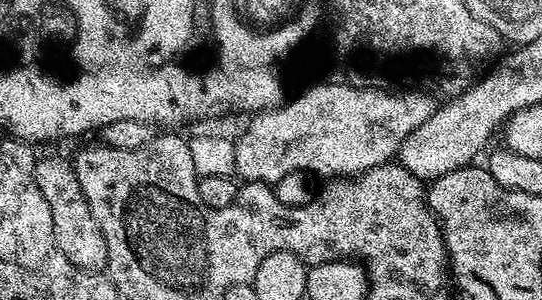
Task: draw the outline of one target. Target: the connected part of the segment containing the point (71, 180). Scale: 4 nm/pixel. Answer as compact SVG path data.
M41 155L36 161L35 177L38 190L42 190L42 198L46 198L46 206L50 206L57 250L71 264L86 272L99 273L107 269L106 238L102 238L102 230L98 230L98 222L94 222L94 214L90 214L90 206L82 194L82 186L78 186L78 178L72 169L72 160L63 160L60 156Z

